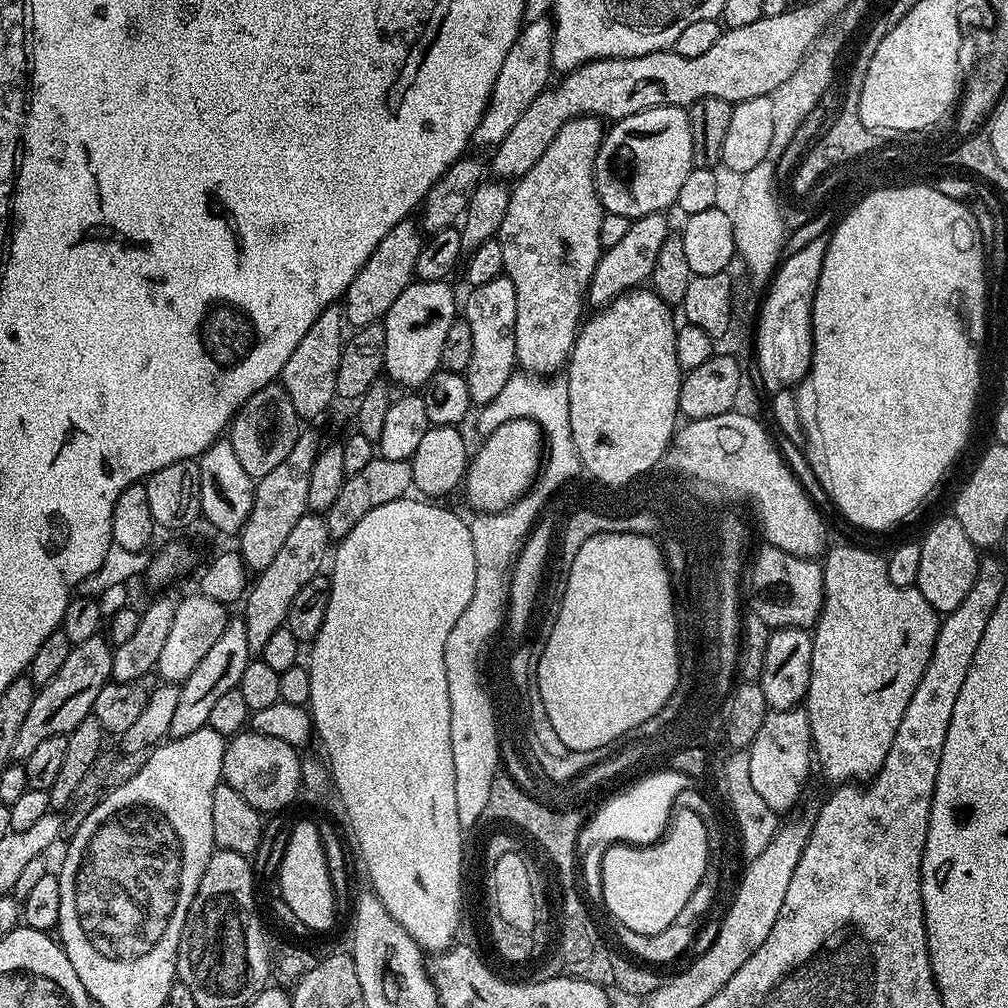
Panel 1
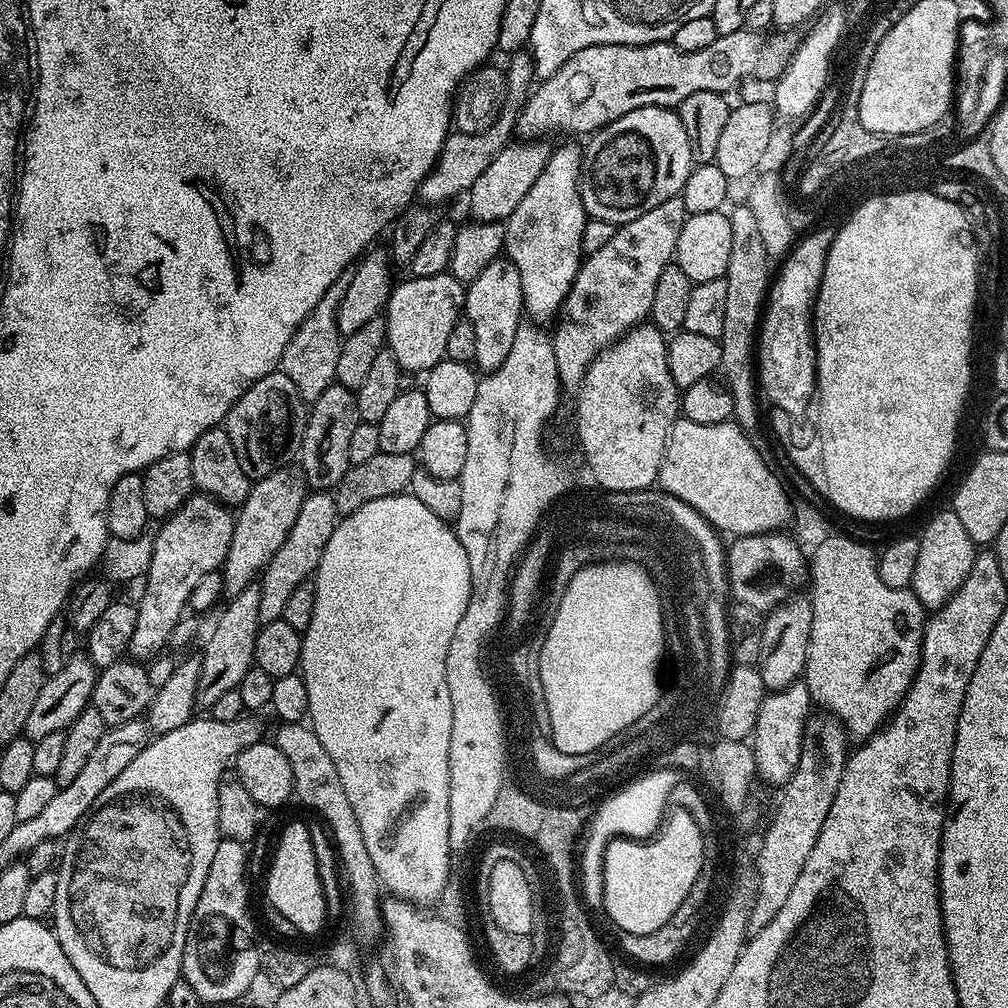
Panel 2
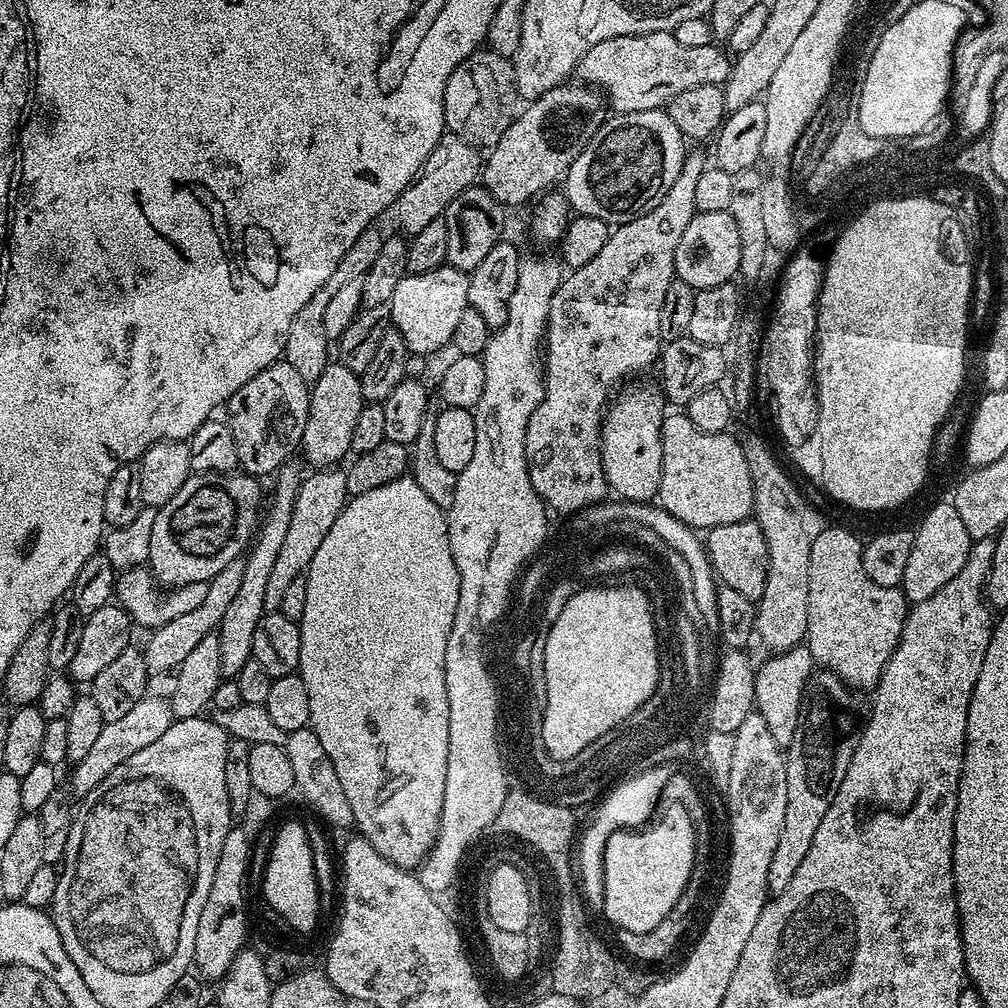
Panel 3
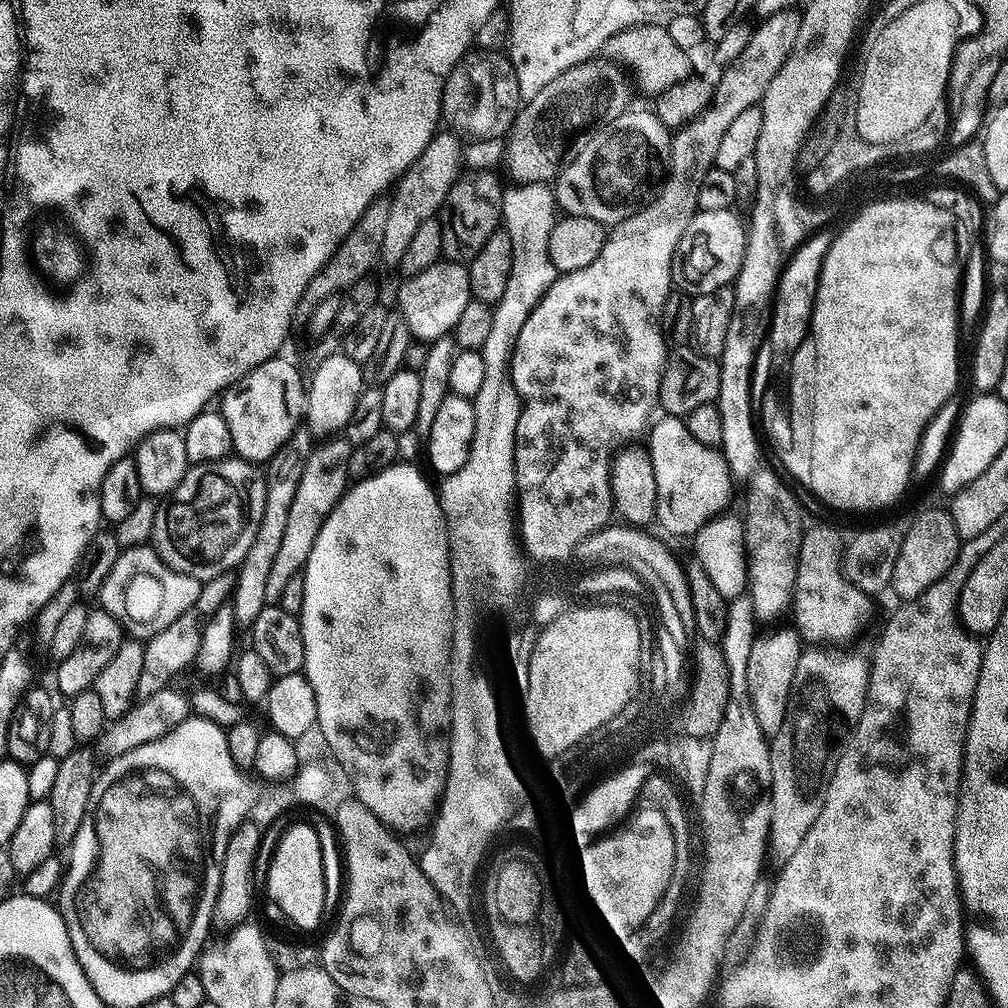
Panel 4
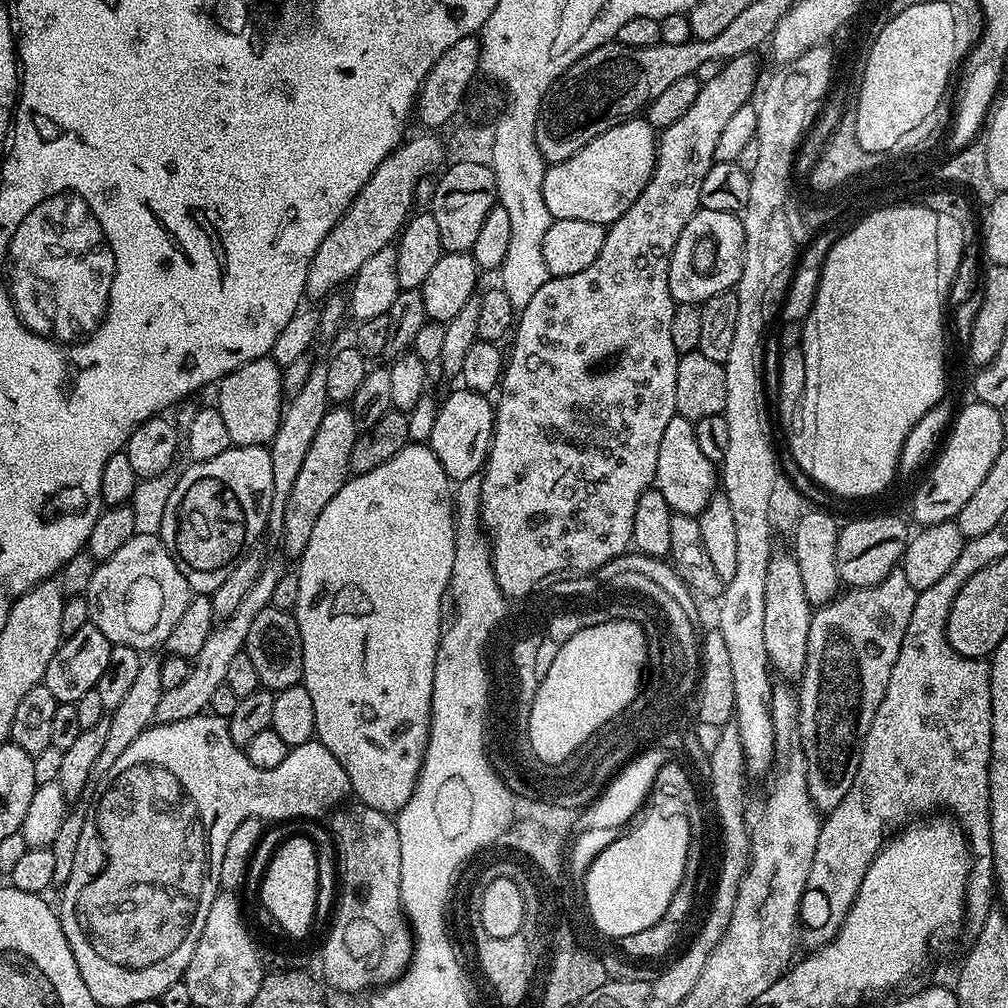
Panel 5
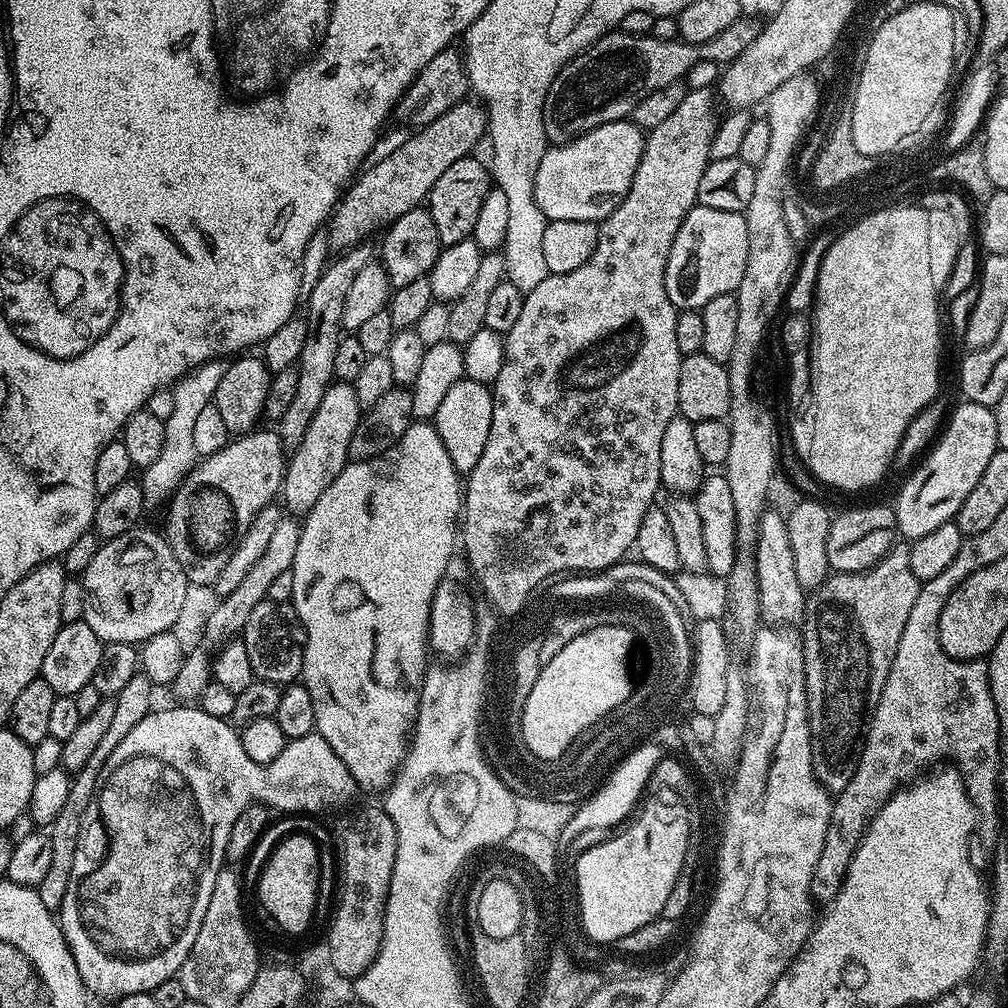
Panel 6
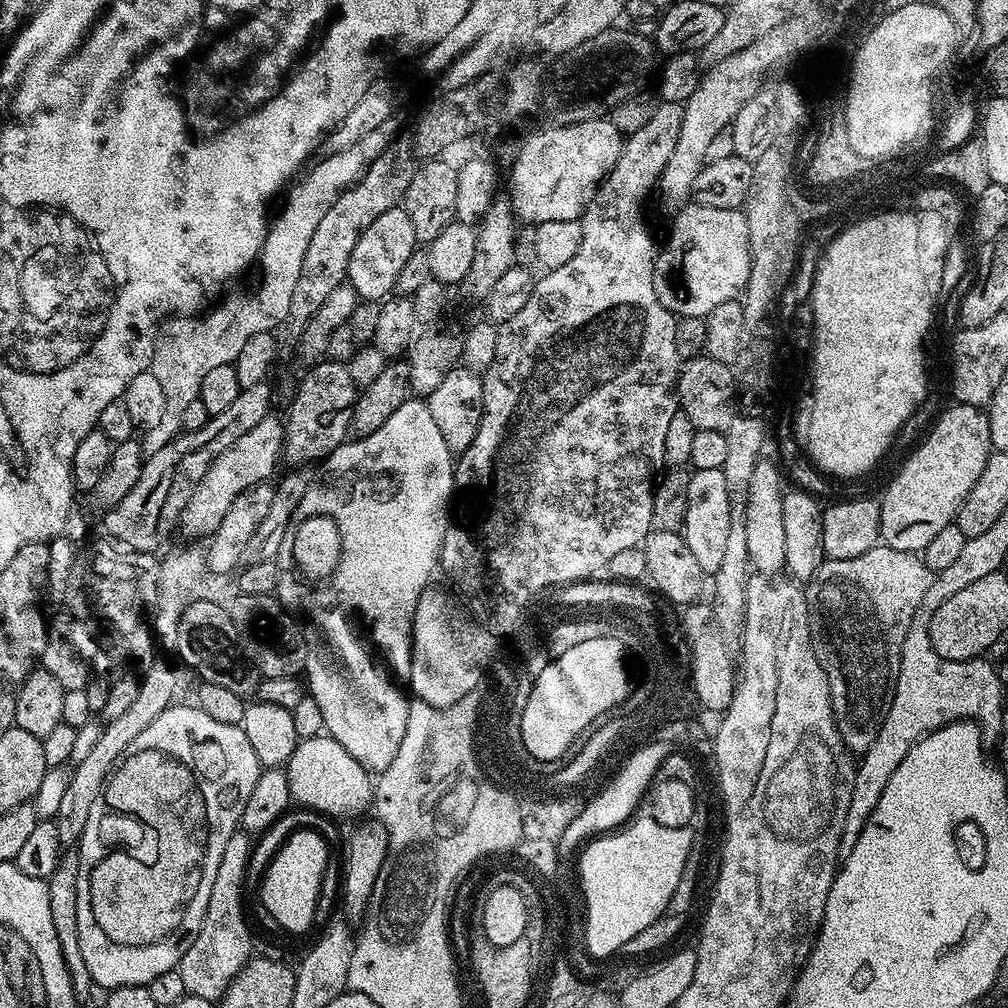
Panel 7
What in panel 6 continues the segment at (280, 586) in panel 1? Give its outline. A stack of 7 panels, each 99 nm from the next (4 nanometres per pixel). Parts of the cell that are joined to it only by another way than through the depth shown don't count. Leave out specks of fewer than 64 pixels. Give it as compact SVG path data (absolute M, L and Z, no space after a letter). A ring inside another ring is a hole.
M333 382L322 394L322 403L314 418L310 418L310 426L306 426L306 434L302 434L302 442L287 457L284 469L284 487L282 504L292 512L306 514L326 494L326 486L342 474L342 470L350 462L350 438L354 438L354 430L362 415L362 405L358 400L353 385L348 382Z

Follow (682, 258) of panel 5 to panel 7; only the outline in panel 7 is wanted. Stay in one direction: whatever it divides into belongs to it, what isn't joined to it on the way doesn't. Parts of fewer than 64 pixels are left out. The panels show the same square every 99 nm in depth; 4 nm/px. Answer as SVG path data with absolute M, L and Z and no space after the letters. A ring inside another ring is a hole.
M695 202L681 207L675 216L676 221L672 224L668 245L665 248L663 245L656 262L658 273L656 293L660 301L677 317L706 317L710 314L710 310L714 310L714 306L722 306L722 302L737 299L747 286L752 266L747 218L745 213L738 208L715 208Z

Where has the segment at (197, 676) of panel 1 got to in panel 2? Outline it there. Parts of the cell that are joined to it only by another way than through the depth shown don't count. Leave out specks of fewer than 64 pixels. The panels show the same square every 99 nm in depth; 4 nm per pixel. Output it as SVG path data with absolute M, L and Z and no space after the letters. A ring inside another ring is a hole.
M250 585L242 594L231 597L224 609L219 609L220 617L216 620L216 629L202 651L200 662L200 692L196 696L201 709L210 710L226 690L239 688L242 674L254 667L254 642L262 623L260 618L260 586Z

